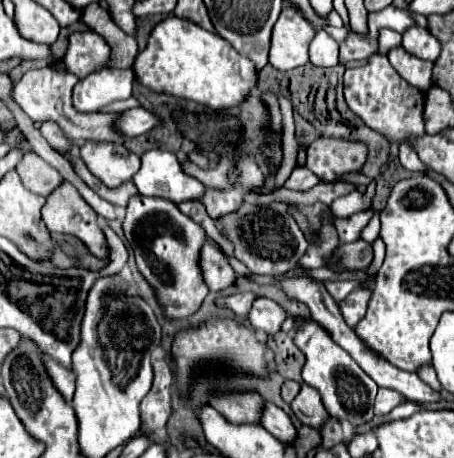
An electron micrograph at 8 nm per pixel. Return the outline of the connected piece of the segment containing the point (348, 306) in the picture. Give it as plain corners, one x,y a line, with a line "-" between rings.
358,287
354,289
348,299
340,301
340,311
346,319
346,323
350,327
356,327
358,321
366,315
366,309
368,309
368,303
370,303
370,297
372,297
372,289
364,289
364,287

